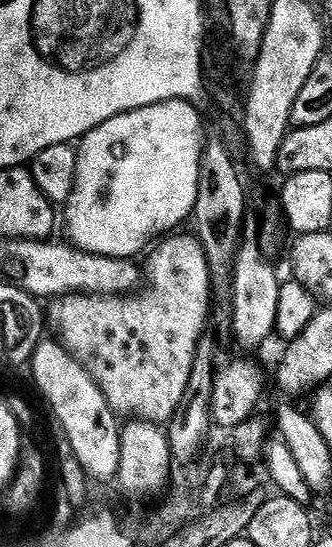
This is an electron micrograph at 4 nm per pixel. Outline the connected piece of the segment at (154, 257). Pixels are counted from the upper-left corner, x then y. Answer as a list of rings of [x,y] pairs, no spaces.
[[[180,233],[166,236],[160,242],[162,245],[158,244],[152,250],[154,253],[148,254],[149,262],[143,265],[143,284],[136,291],[116,296],[72,292],[55,296],[48,302],[49,329],[54,333],[52,336],[85,369],[110,408],[121,419],[147,421],[150,425],[171,422],[183,404],[184,392],[191,379],[192,364],[195,363],[196,347],[207,333],[205,324],[211,321],[207,255],[197,236],[189,234],[188,237]]]

